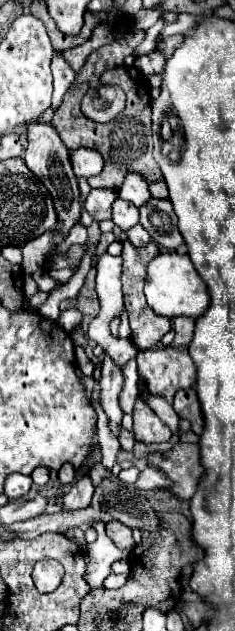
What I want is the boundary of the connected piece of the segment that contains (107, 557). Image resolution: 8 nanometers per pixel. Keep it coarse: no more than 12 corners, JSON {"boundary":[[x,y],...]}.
{"boundary":[[103,522],[93,527],[97,540],[87,544],[85,580],[101,588],[109,566],[129,560],[131,550],[113,546]]}

